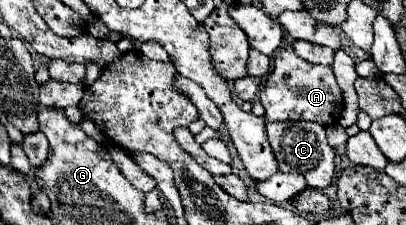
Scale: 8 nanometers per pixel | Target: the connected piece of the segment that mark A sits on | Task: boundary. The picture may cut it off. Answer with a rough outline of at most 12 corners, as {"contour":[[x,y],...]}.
{"contour":[[291,46],[273,58],[259,100],[269,122],[339,120],[329,66]]}

